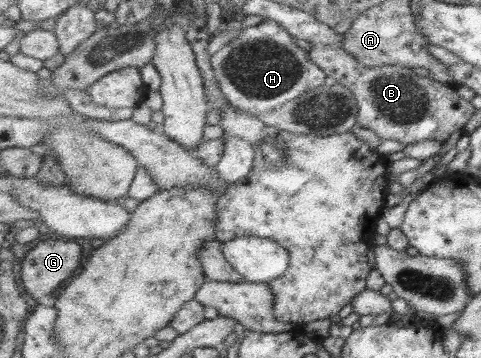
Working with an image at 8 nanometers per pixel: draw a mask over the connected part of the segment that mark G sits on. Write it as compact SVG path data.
M59 238L42 240L33 249L30 249L21 262L20 277L22 278L24 291L29 293L35 301L41 299L42 295L55 295L55 291L77 273L82 267L81 255L83 249L77 241L60 240Z

